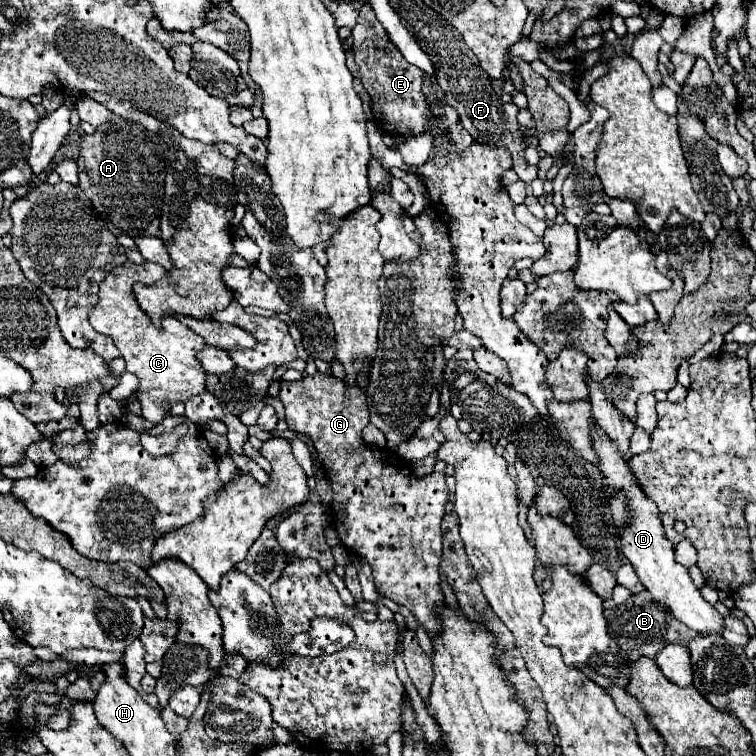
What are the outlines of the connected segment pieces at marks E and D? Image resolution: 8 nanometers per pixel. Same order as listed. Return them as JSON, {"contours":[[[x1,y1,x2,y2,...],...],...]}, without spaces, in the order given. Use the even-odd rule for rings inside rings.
{"contours":[[[368,4,362,6,358,24,352,28,352,52,360,68,362,84,372,98,372,112,378,116,376,122,382,130,394,136,420,136,426,126,424,122,428,122,428,104,422,94,422,70,404,60]],[[592,420,592,428,596,430,596,438,592,438,594,442,592,448,596,450,596,456,600,458,598,470,602,478,606,478,606,486,616,490,610,496,610,512,616,522,616,528,620,530,622,554,634,566,636,574,640,576,646,590,650,590,654,600,666,604,680,622,694,628,696,632,720,632,724,618,716,612,712,604,708,604,702,598,688,570,674,560,674,544,664,534,664,526,662,526,656,504,642,492,638,482,636,482,636,492,634,492,634,478,632,478,630,466,626,458,620,454,620,450,616,450,616,442,612,442,608,434,604,434,604,430,598,426,596,420]]]}

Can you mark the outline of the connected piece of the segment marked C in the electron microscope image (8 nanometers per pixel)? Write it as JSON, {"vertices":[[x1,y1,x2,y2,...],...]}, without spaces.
{"vertices":[[124,262,118,270,112,274,106,274,106,278,100,282,98,292,98,304,90,310,88,318,90,324,94,324,94,330,100,334,106,334,114,340,116,348,120,350,126,370,138,376,138,394,136,398,142,404,142,416,154,424,162,422,166,414,162,413,162,402,186,402,190,396,196,396,204,392,204,370,200,362,196,360,196,352,204,348,204,338,194,334,188,326,174,318,164,318,164,328,156,328,148,314,138,306,132,286,136,282,152,285,164,277,164,268,160,268,154,262,134,264]]}

